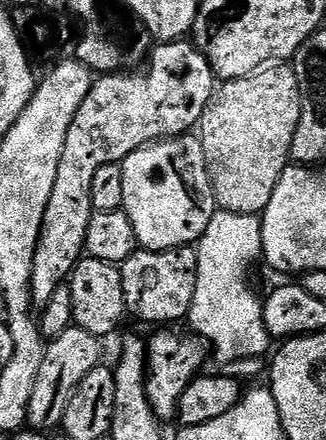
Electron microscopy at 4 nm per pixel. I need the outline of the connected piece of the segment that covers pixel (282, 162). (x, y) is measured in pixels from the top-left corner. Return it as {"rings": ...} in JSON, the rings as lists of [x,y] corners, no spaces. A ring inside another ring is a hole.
{"rings":[[[287,62],[264,66],[250,76],[228,80],[216,87],[209,106],[197,125],[197,135],[205,150],[205,162],[213,186],[215,203],[224,212],[259,216],[269,206],[273,190],[277,190],[281,174],[289,166],[293,138],[301,122],[303,95],[294,67]]]}

